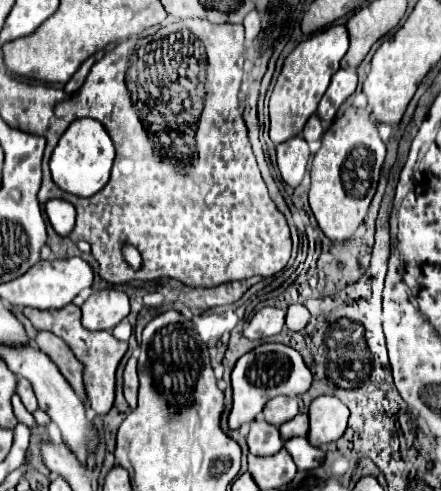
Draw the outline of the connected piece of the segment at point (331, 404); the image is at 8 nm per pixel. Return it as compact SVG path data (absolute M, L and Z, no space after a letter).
M318 396L308 408L310 434L308 440L314 446L322 446L338 440L348 424L350 410L334 396Z

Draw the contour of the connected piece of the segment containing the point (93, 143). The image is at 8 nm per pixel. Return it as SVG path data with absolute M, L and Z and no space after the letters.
M80 118L68 126L68 130L62 134L52 160L50 170L54 176L54 182L76 196L92 196L98 190L102 190L110 178L110 168L114 160L114 144L104 130L104 126L92 118Z

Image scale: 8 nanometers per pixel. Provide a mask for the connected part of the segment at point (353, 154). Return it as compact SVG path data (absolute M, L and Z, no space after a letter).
M346 108L344 114L334 118L332 126L324 132L322 146L310 168L310 208L318 220L318 226L330 240L350 240L364 222L378 186L384 156L386 146L364 108Z

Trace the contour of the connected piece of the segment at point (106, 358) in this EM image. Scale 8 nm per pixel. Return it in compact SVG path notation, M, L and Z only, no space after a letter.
M68 304L60 310L36 310L36 308L24 308L24 316L34 324L36 330L48 330L62 338L68 348L74 352L74 356L84 364L84 386L86 394L90 398L90 408L98 416L106 416L114 404L114 384L116 384L116 368L122 360L122 356L128 350L128 342L116 340L112 332L90 332L80 324L80 308Z

